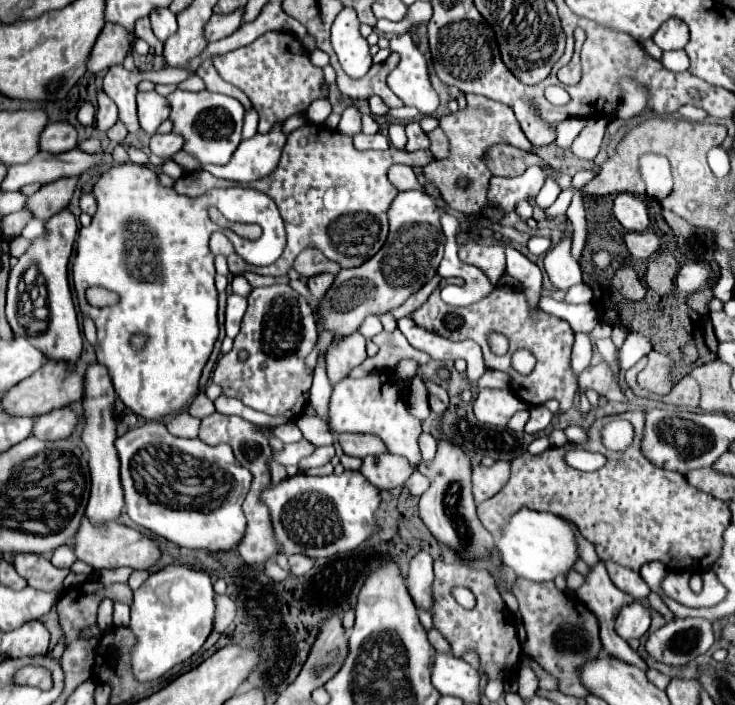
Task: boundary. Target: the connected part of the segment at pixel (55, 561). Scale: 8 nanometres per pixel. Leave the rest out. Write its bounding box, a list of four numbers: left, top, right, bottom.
[52,545,76,569]

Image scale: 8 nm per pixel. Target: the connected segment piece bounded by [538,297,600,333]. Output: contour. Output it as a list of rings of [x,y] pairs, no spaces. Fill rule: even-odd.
[[[541,297],[538,306],[544,312],[567,321],[574,333],[590,333],[600,322],[591,304],[568,304],[550,297]]]

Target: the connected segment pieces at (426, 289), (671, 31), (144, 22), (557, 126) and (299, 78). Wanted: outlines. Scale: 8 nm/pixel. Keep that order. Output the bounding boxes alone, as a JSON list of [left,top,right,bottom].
[[392,275,442,319],[654,17,688,51],[136,17,162,55],[550,117,586,149],[212,31,328,133]]

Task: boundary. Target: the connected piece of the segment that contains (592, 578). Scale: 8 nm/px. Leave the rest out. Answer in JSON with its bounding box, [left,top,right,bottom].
[576,563,646,671]

